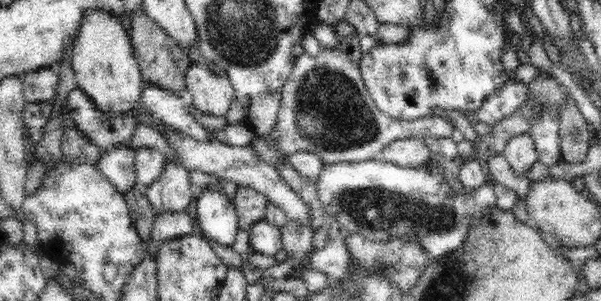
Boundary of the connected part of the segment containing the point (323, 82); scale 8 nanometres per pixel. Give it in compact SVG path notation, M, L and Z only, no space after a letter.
M321 49L313 58L304 53L297 57L295 67L289 80L281 90L281 104L278 122L274 134L265 142L254 138L248 145L255 159L275 168L283 157L289 157L297 151L316 154L326 165L336 162L363 162L379 157L385 146L391 142L411 137L451 138L456 129L450 120L445 118L419 118L413 121L397 121L381 113L373 97L365 86L359 63L354 63L337 49Z

